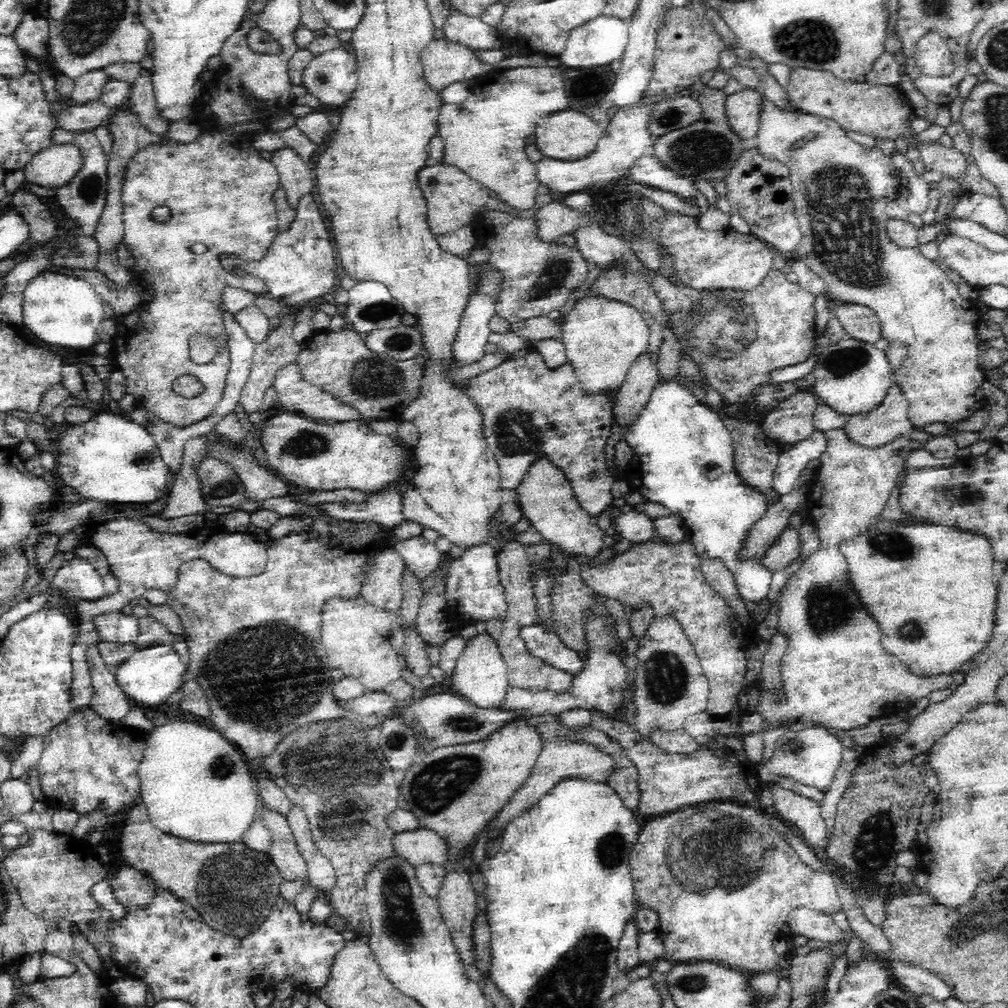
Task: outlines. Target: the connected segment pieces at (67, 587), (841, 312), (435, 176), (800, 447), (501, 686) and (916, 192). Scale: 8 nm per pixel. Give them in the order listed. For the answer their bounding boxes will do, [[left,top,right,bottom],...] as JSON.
[[53,556,104,602],[833,302,883,344],[418,162,492,235],[774,426,828,495],[452,631,509,707],[892,152,941,214]]

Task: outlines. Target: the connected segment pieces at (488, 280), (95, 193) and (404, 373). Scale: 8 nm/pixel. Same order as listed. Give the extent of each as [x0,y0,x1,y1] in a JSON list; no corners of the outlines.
[[450,272,497,366],[55,131,109,236],[295,328,430,419]]

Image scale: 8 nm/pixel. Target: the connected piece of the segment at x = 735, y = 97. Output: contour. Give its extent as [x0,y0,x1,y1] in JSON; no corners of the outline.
[724,87,762,141]

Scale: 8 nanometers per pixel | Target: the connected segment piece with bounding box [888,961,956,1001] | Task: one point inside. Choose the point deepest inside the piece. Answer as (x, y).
(917, 981)

